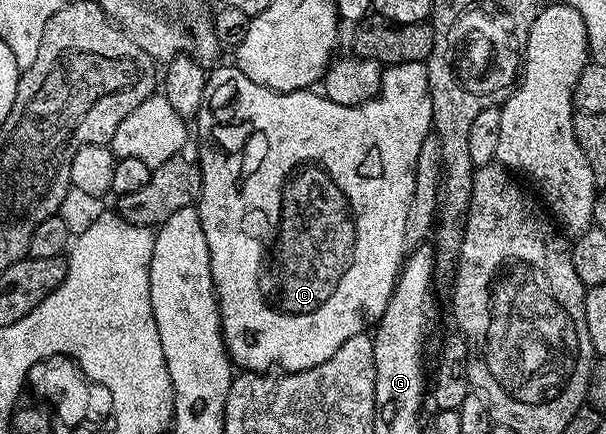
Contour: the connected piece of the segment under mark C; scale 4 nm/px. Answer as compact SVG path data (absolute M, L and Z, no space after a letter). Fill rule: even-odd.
M424 62L385 66L375 97L361 106L344 106L327 100L324 93L312 89L277 94L255 84L255 80L247 80L236 64L220 66L213 68L218 70L208 71L203 104L195 116L195 158L201 168L201 197L195 205L203 224L203 236L207 236L213 291L217 293L217 307L221 313L221 335L234 367L245 372L269 372L276 368L294 374L315 368L315 364L323 364L323 360L331 360L351 336L366 329L368 322L369 325L376 323L387 308L387 300L391 300L391 292L407 257L407 208L411 208L411 196L415 192L415 164L419 160L419 148L423 148L423 140L430 137L433 125L427 68Z

